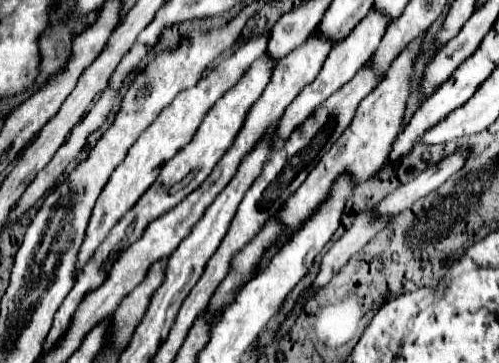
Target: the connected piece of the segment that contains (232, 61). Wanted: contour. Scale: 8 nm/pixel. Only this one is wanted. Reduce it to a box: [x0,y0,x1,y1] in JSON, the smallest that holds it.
[75,36,267,278]

